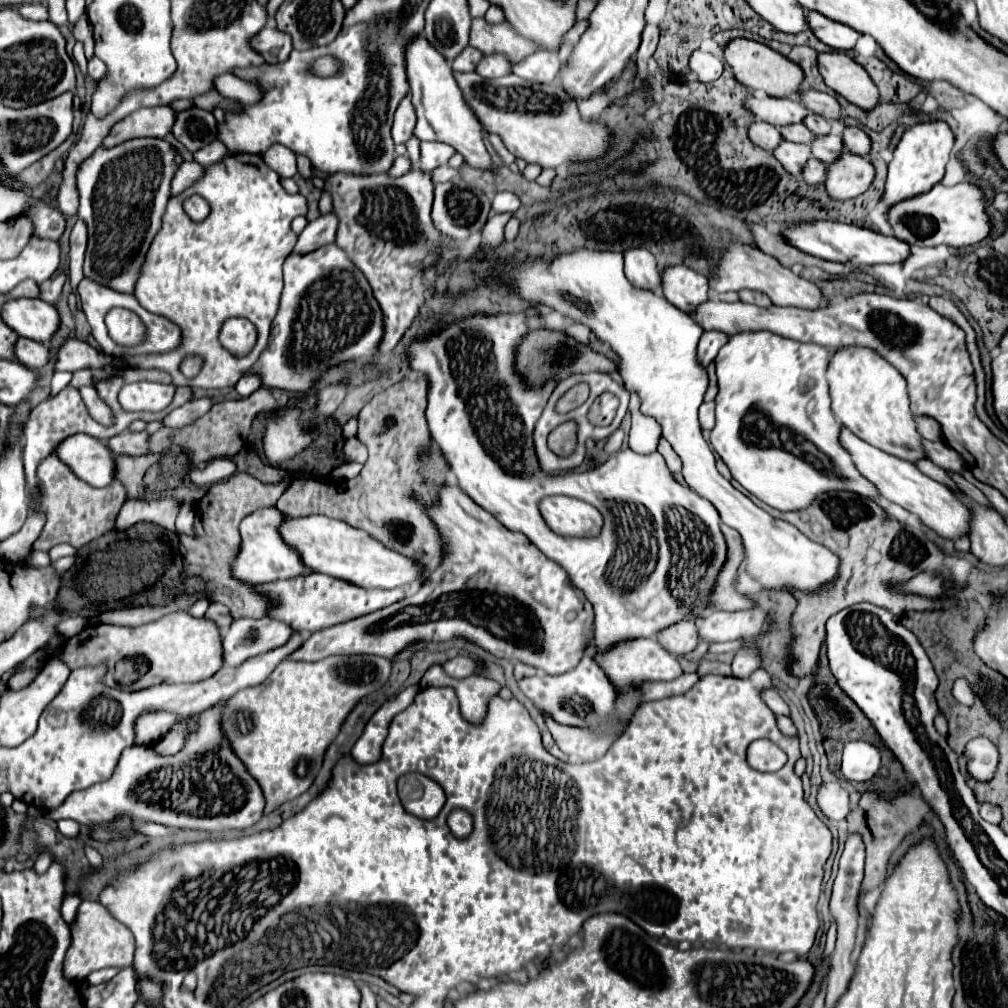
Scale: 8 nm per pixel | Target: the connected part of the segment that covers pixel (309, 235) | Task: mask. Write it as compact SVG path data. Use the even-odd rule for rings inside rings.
M332 212L308 222L306 228L298 234L298 242L292 252L308 254L308 252L314 252L326 244L332 244L334 236L336 236L336 226L338 226L338 220L334 220Z

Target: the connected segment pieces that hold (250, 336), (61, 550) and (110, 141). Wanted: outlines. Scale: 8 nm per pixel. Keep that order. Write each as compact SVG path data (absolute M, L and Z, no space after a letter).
M230 318L220 330L220 344L234 356L248 356L256 344L256 328L246 318Z
M59 544L49 551L49 556L52 562L66 556L73 556L75 554L76 550L69 544Z
M170 106L162 108L140 108L130 116L122 118L112 126L110 134L102 140L104 148L118 146L132 138L164 138L170 132L170 124L174 122L174 110Z

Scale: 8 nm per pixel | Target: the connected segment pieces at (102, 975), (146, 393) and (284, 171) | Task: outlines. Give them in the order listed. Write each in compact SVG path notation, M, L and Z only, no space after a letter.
M106 968L106 970L92 972L92 974L86 978L86 982L88 982L88 984L100 984L100 982L110 980L110 978L112 978L116 972L118 972L118 968Z
M134 382L122 386L118 402L126 412L160 412L170 404L170 386Z
M282 144L272 145L263 155L263 160L280 178L292 178L296 174L296 154Z

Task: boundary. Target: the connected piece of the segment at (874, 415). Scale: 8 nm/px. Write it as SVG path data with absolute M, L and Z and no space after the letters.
M842 348L830 358L826 378L832 412L844 428L864 442L912 464L926 458L922 434L918 432L918 422L910 410L906 380L902 380L902 374L890 362L882 360L876 352L870 352L870 348Z

